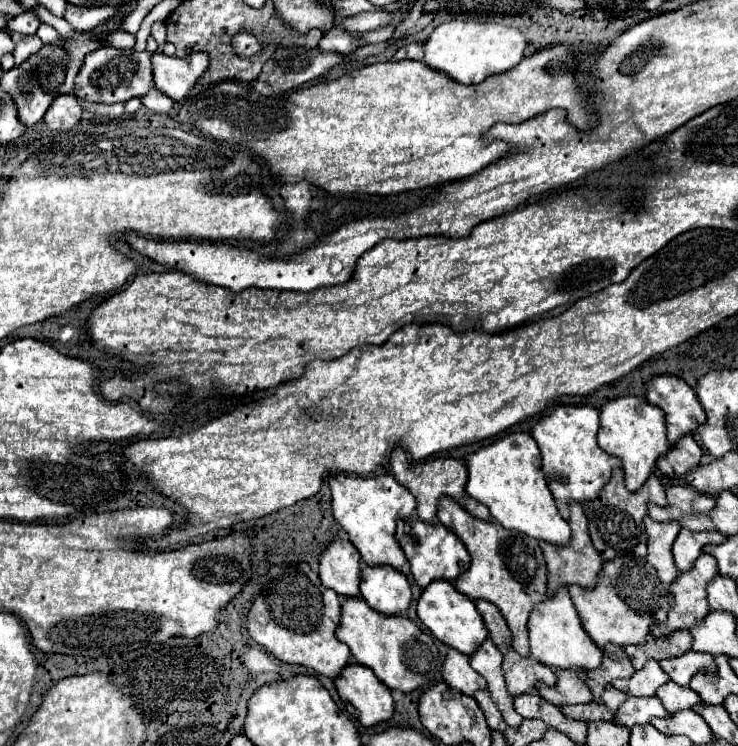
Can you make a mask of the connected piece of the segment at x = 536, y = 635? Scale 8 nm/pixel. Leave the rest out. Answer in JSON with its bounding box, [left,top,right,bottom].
[528,588,602,670]

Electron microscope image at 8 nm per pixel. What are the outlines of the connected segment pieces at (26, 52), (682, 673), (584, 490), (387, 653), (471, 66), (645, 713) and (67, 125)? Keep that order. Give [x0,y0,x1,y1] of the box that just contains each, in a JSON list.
[[10,32,42,64],[660,650,714,686],[532,404,622,520],[336,596,440,692],[424,20,526,84],[614,696,668,728],[44,94,82,130]]

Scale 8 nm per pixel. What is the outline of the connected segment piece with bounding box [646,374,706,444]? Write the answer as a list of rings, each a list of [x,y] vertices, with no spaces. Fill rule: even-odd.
[[[656,374],[648,382],[646,400],[664,410],[666,436],[676,444],[680,436],[692,434],[706,421],[706,415],[696,392],[678,376]]]

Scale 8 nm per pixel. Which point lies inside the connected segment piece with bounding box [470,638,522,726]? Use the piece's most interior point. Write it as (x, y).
(487, 660)

